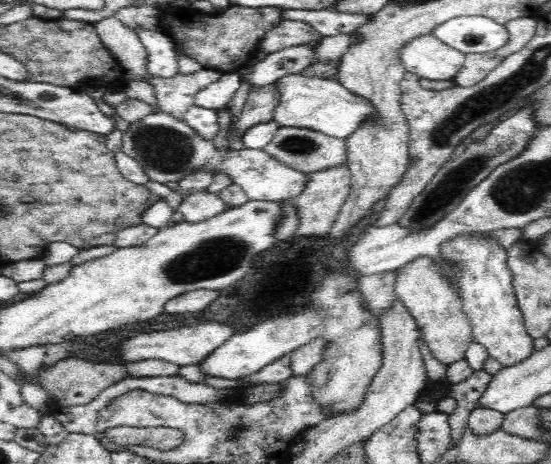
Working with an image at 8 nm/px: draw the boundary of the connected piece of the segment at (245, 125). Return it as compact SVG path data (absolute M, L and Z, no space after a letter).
M275 84L253 89L247 98L243 112L239 116L234 128L234 136L242 138L257 124L271 122L274 118L274 109L280 104L281 93L277 93Z

